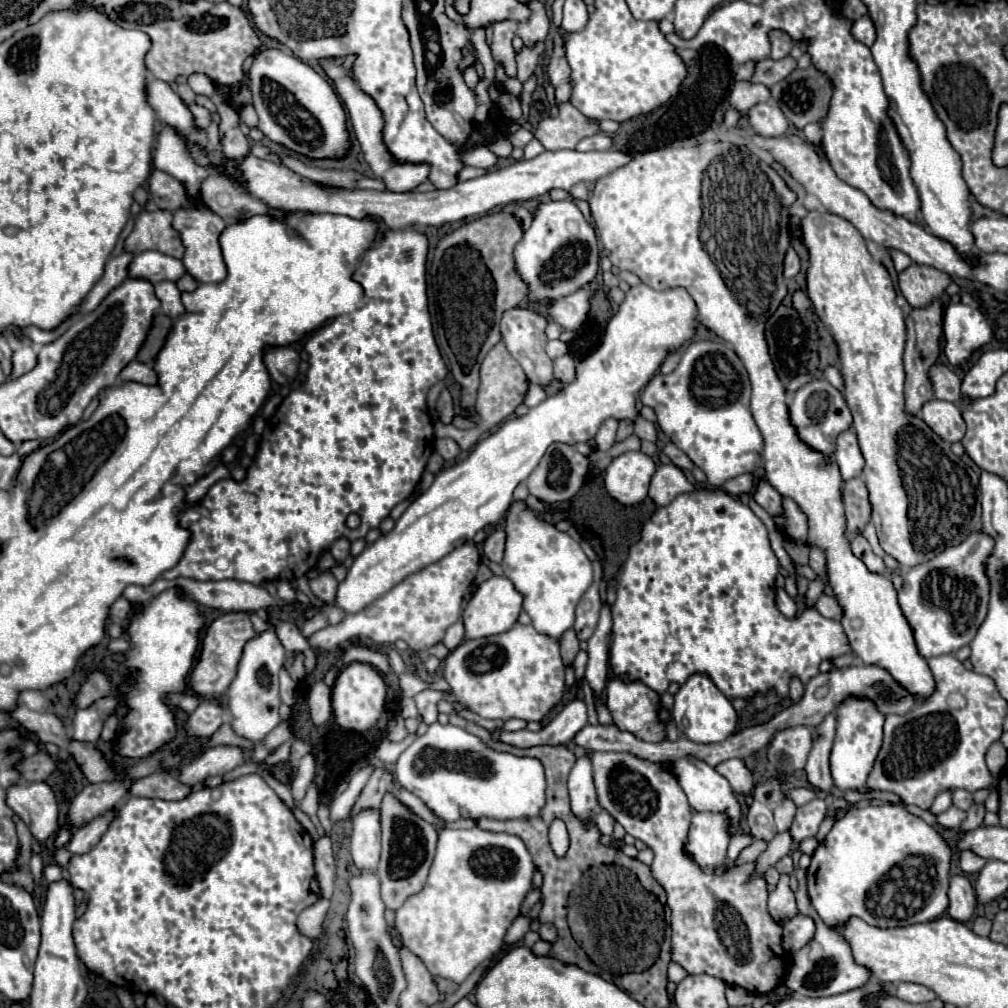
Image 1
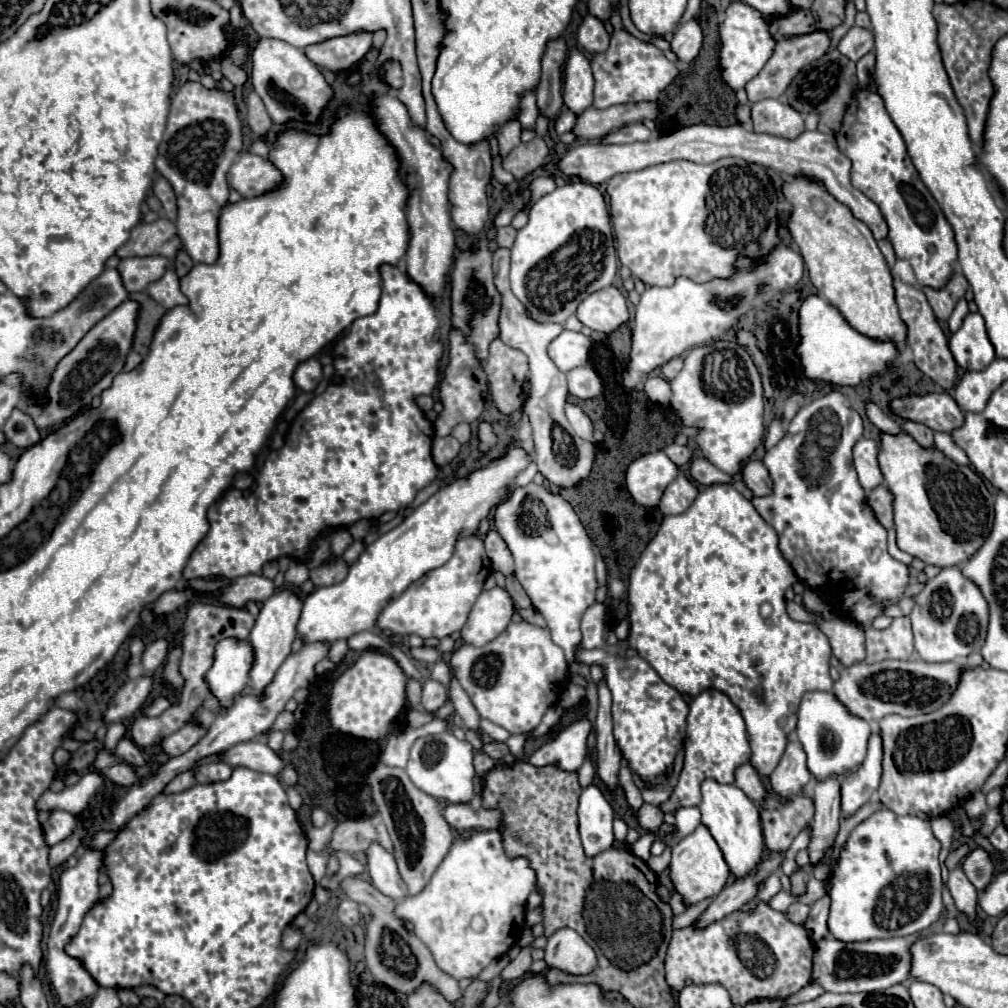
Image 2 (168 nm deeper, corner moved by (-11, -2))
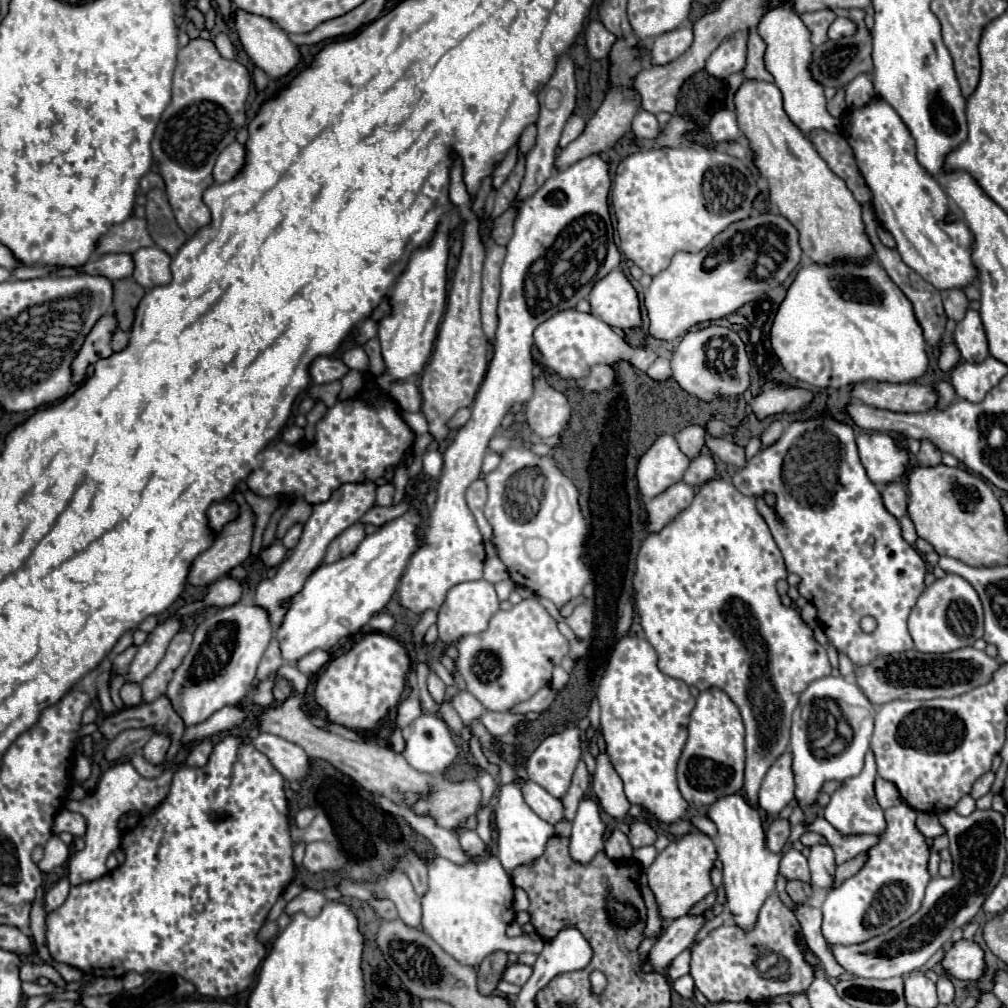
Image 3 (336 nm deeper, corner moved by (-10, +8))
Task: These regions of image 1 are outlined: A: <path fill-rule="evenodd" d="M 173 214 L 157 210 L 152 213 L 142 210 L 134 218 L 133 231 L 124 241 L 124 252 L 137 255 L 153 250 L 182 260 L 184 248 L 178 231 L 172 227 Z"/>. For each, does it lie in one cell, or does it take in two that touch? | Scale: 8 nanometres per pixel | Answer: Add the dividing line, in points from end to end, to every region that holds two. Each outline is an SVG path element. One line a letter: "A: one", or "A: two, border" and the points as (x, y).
A: one

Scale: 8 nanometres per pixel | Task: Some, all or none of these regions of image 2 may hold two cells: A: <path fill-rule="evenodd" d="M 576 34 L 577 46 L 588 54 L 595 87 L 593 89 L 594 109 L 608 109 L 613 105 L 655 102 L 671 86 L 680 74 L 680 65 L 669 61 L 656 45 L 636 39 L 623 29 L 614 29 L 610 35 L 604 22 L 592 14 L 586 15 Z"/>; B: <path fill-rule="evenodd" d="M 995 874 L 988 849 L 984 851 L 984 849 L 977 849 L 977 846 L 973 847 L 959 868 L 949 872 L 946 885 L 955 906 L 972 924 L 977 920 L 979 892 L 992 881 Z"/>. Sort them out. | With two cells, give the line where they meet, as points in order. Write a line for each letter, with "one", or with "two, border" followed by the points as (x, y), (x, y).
A: two, border (609, 35), (608, 45), (603, 50), (588, 55)
B: two, border (959, 867), (967, 879), (978, 892)

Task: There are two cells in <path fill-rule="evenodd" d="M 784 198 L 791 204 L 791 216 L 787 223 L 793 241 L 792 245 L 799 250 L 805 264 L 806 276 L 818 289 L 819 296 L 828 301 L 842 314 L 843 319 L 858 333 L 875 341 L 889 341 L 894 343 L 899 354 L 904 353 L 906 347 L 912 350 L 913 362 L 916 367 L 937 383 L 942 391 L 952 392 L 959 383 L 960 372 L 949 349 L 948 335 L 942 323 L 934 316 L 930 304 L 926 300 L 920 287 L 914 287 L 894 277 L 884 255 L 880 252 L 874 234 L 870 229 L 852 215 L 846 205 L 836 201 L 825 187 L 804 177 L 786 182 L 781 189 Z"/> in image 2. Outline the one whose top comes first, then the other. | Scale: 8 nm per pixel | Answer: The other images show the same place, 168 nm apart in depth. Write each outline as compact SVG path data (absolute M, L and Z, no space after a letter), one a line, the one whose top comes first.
M804 177L786 182L781 189L784 198L791 204L791 216L787 223L793 241L792 245L799 250L805 264L806 276L818 289L819 296L828 301L842 314L843 319L858 333L875 341L894 343L899 354L907 347L907 325L904 323L895 301L893 285L894 276L890 272L884 255L880 252L874 234L870 229L852 215L846 205L836 201L825 187Z
M896 277L893 278L893 285L900 317L907 325L907 347L914 353L913 362L924 375L937 383L942 391L952 392L959 383L960 372L957 371L956 360L949 349L948 335L944 329L944 337L944 333L940 329L940 326L943 327L942 323L934 316L920 287L908 285Z

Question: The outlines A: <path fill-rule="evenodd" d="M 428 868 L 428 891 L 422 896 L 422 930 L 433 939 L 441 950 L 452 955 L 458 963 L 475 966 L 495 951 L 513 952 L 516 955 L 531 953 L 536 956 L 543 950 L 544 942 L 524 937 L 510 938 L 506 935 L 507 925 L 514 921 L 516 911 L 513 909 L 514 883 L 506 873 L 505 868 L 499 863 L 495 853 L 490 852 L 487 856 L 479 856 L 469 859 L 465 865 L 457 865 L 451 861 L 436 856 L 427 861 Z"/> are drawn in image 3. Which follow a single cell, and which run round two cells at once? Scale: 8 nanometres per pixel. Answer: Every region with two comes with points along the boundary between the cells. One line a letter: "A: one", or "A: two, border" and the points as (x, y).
A: one

